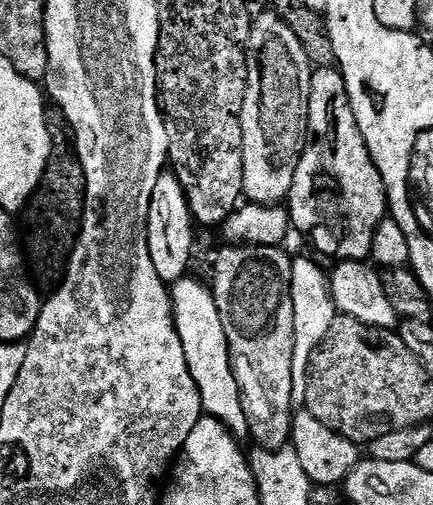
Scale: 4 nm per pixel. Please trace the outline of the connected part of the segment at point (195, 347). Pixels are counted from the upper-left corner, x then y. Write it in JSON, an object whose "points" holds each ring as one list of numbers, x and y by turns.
{"points":[[183,277,173,282,170,289,172,313,176,330,182,341,183,354,190,367,190,375,194,375,194,383,198,387,198,395,203,412,218,420,231,431,233,437,244,439,249,436,248,416,240,398,238,379,230,363,229,344,226,343,225,327,222,326,221,315,218,314,212,290,191,277]]}

